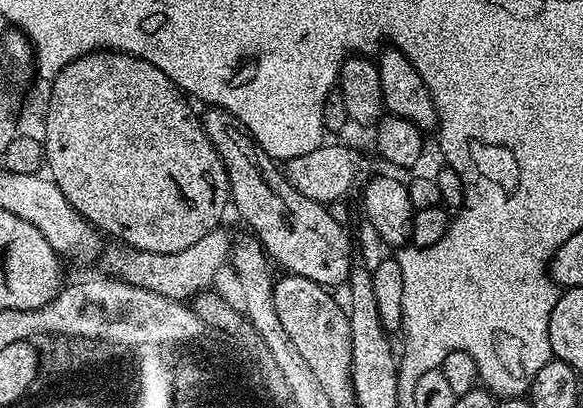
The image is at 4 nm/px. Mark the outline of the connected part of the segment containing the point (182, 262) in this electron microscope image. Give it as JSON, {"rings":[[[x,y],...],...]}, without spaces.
{"rings":[[[218,228],[207,232],[203,240],[195,240],[191,248],[183,248],[183,252],[174,254],[160,254],[146,250],[122,249],[121,272],[119,278],[131,286],[142,286],[156,294],[168,298],[189,300],[192,294],[205,290],[214,285],[217,274],[230,261],[231,241],[225,228]]]}

